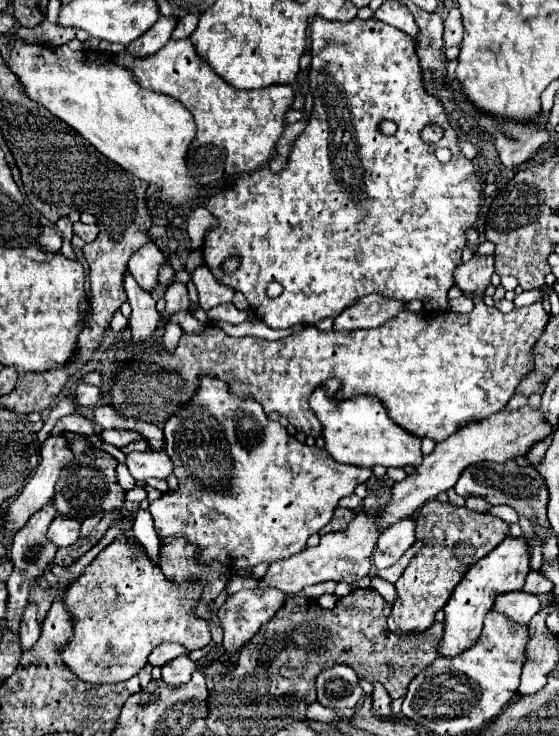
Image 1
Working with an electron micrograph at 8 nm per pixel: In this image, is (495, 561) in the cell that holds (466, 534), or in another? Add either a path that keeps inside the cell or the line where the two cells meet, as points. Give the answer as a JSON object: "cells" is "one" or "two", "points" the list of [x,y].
{"cells":"two","points":[[473,567],[474,564],[477,564],[482,558],[485,558],[486,554],[493,552],[494,548],[497,548],[503,542]]}

